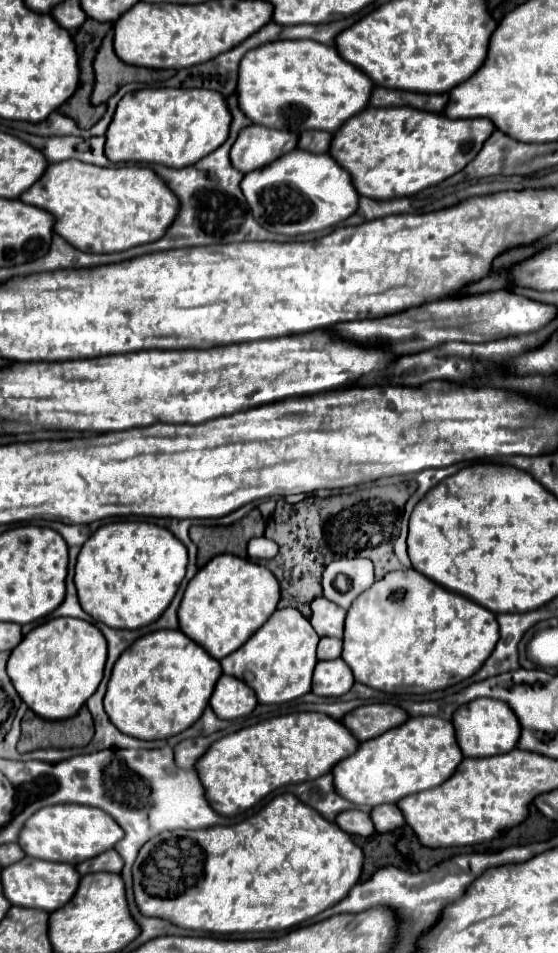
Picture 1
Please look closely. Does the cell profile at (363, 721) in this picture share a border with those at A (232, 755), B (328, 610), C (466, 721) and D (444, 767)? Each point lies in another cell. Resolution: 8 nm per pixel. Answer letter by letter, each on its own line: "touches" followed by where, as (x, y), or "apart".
A: touches (350, 731)
B: apart
C: apart
D: touches (386, 731)

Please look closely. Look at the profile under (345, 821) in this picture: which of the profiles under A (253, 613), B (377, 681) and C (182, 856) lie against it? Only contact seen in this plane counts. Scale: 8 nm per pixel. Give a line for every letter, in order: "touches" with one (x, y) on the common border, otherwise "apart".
A: apart
B: apart
C: touches (344, 830)

